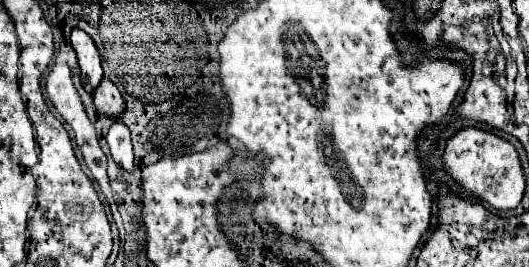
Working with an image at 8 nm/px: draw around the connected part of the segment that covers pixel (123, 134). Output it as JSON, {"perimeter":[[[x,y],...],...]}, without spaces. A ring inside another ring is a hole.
{"perimeter":[[[118,120],[110,126],[106,142],[110,146],[110,154],[114,162],[124,168],[126,172],[134,170],[134,152],[132,152],[132,142],[130,142],[130,130]]]}

